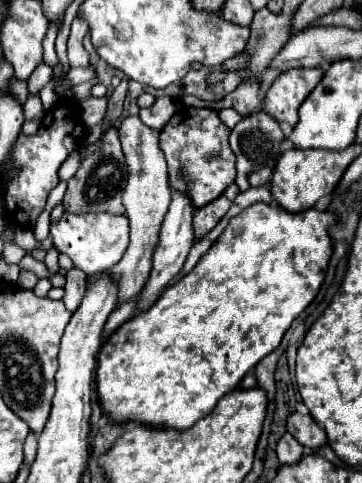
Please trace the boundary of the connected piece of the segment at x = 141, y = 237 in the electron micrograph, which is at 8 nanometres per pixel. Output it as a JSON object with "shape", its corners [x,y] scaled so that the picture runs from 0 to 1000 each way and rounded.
{"shape":[[[354,240],[331,257],[331,294],[354,340],[354,385],[343,398],[343,431],[348,431],[348,451],[359,455],[359,505],[348,513],[343,534],[298,563],[304,580],[326,592],[320,638],[376,617],[398,596],[398,576],[409,576],[409,559],[420,551],[420,518],[431,509],[436,476],[464,439],[475,406],[464,385],[459,331],[436,306],[436,269],[420,269],[403,257],[392,257],[381,240]]]}

